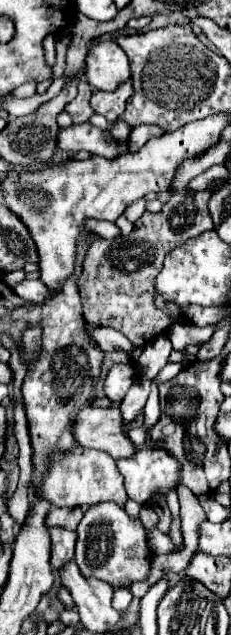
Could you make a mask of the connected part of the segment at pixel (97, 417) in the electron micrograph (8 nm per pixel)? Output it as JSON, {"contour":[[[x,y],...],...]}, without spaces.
{"contour":[[[83,408],[71,424],[71,434],[79,446],[107,452],[115,460],[129,458],[135,452],[121,426],[119,408]]]}

